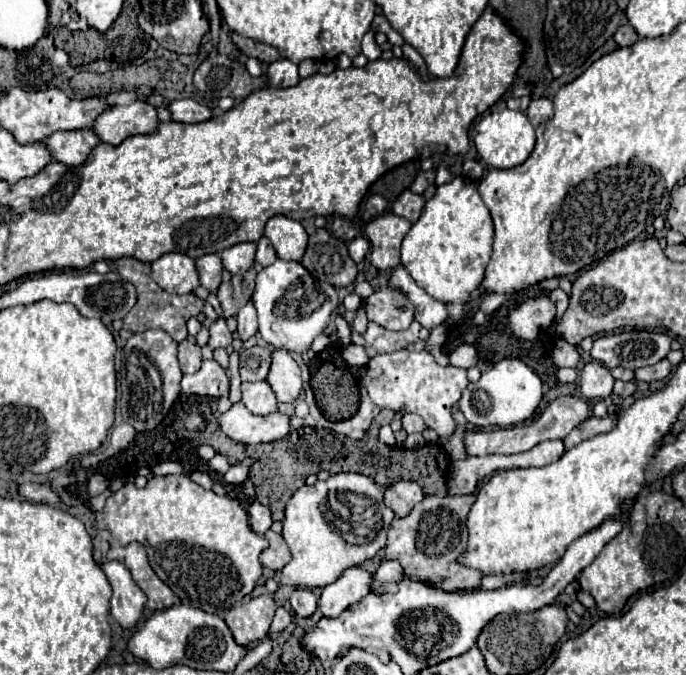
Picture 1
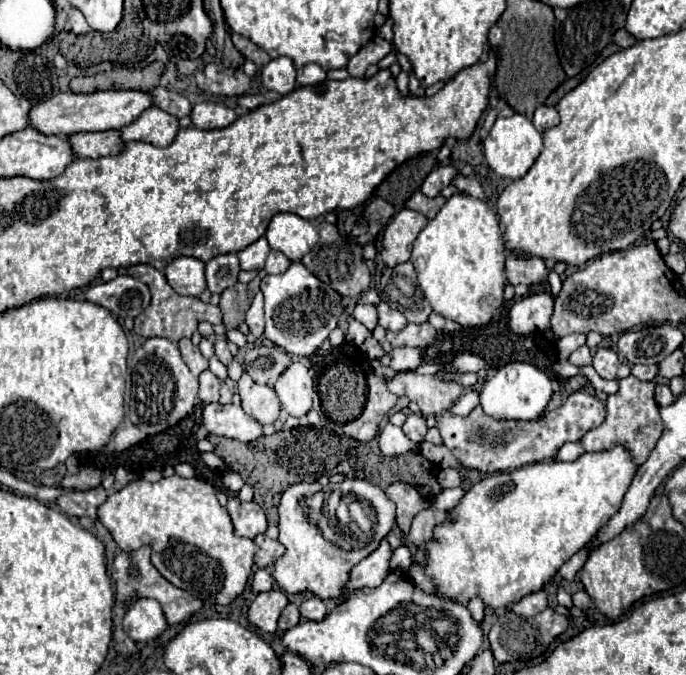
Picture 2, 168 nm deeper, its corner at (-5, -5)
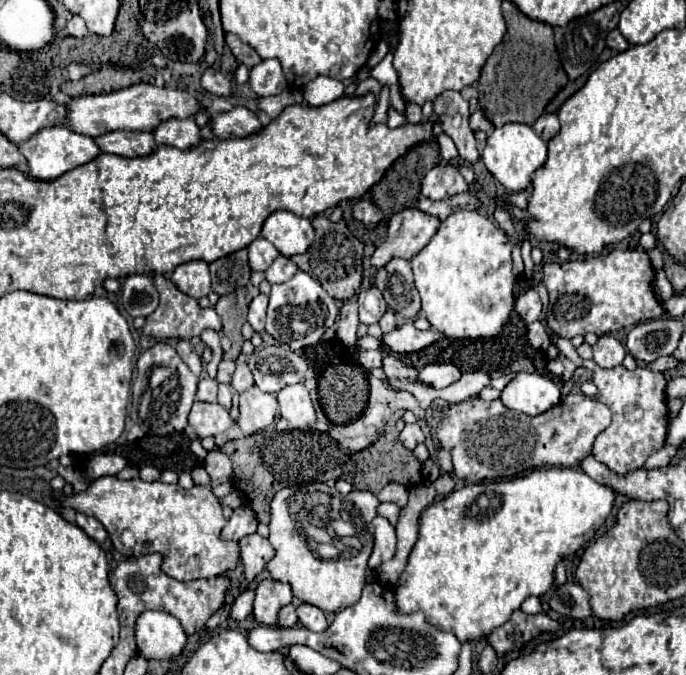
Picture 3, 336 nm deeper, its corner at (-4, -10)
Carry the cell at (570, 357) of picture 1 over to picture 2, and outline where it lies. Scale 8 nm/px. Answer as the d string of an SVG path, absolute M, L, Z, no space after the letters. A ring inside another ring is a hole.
M585 344L585 346L579 346L579 348L571 354L569 362L571 362L571 364L575 364L575 366L591 364L591 352L589 352L589 346L587 346L587 344Z

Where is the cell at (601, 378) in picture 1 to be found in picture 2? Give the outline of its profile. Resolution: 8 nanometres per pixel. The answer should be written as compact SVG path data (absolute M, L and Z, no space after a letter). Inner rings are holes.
M599 346L595 356L593 356L593 368L599 372L599 376L603 378L617 378L617 368L619 368L619 358L617 358L617 352L609 346Z

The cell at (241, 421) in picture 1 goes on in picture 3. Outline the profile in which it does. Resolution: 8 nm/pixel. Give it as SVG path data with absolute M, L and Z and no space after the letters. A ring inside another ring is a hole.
M202 401L194 403L194 407L188 415L188 421L200 439L224 433L224 431L232 429L236 423L222 405L202 403Z

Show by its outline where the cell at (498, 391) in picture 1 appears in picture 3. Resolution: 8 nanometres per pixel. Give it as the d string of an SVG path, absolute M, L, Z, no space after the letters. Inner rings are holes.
M520 371L500 391L500 401L512 411L540 415L560 403L560 389L548 377Z

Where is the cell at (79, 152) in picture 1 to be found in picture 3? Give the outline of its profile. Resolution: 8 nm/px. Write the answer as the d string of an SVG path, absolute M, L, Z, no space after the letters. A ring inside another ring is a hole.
M112 131L94 141L102 153L114 153L120 157L144 157L156 149L152 133L144 131Z

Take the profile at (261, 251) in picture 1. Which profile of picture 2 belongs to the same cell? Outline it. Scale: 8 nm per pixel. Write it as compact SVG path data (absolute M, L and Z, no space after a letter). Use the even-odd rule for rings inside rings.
M271 250L269 256L267 256L265 272L267 272L267 274L283 274L283 272L289 268L289 264L291 264L291 260L289 260L283 252Z

